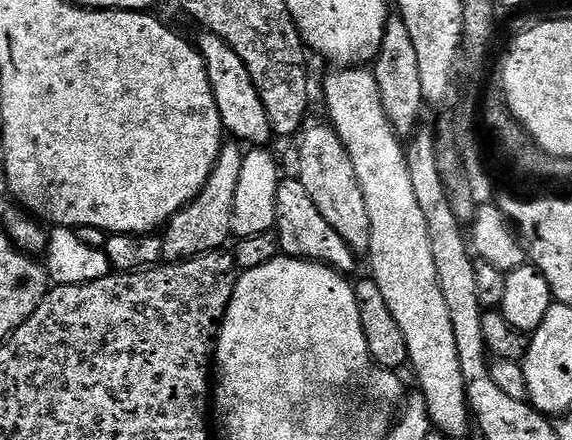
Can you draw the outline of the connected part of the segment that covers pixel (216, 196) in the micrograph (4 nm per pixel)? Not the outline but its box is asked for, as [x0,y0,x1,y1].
[161,141,243,263]

